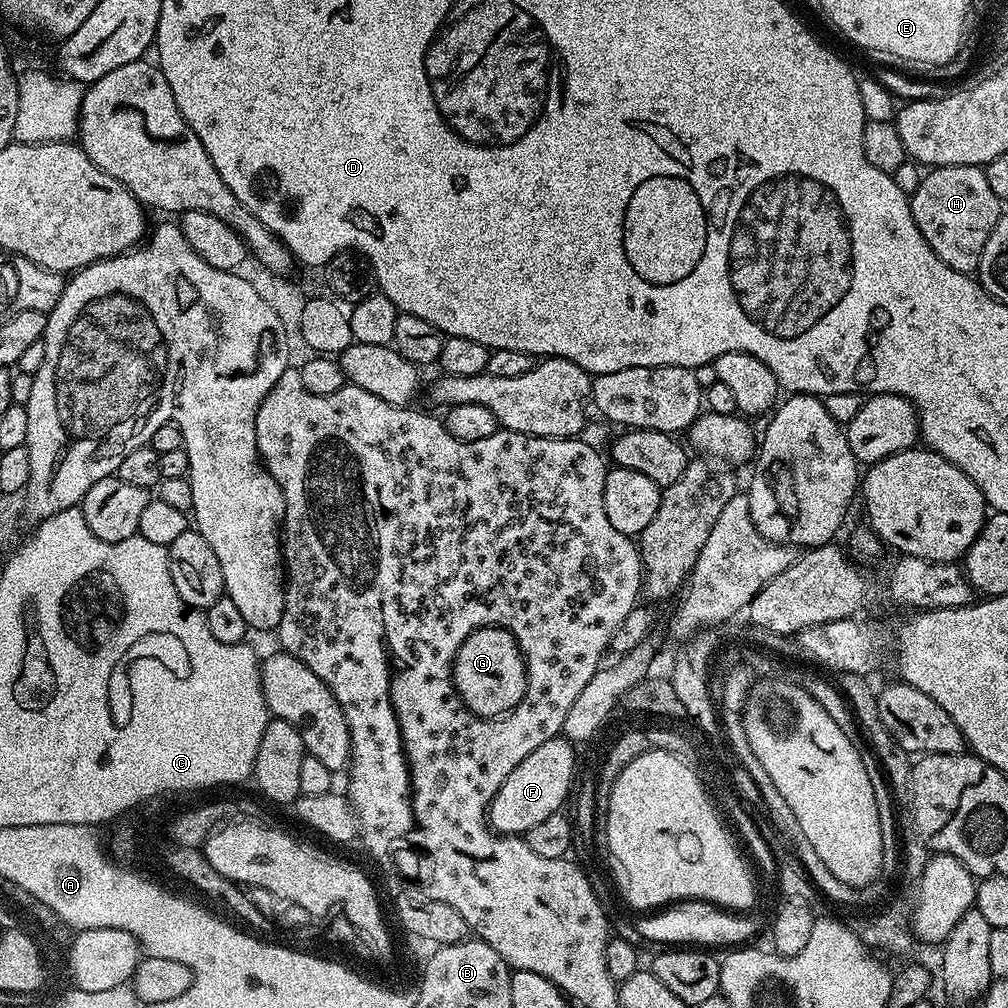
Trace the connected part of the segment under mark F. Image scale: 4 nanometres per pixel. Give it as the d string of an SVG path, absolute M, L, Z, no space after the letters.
M567 738L547 740L510 770L510 778L502 782L488 806L488 823L493 832L501 836L520 836L565 807L564 799L568 791L573 791L572 775L576 772L576 752L572 748L575 748L573 741Z

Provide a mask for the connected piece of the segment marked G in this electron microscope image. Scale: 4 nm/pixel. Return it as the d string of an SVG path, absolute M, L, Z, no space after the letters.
M492 625L468 635L452 662L452 685L461 705L476 716L495 719L515 709L525 696L528 677L524 657L512 633Z

